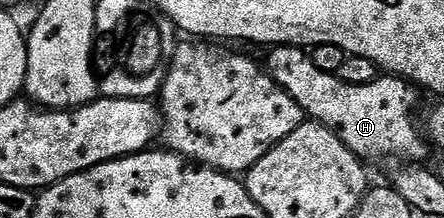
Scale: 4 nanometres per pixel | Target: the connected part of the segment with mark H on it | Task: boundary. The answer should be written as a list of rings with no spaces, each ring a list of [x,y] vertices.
[[[275,45],[270,48],[267,55],[266,70],[277,80],[301,105],[304,116],[308,120],[320,123],[322,127],[328,127],[334,135],[339,136],[339,140],[354,155],[358,155],[364,161],[370,159],[399,159],[395,161],[423,161],[427,155],[428,140],[424,132],[415,124],[415,119],[411,116],[411,110],[419,103],[420,92],[414,86],[408,84],[407,80],[399,78],[398,75],[380,74],[379,78],[369,81],[369,85],[349,85],[349,81],[341,81],[338,75],[330,75],[317,65],[313,65],[310,54],[304,48],[292,47],[290,45]]]

